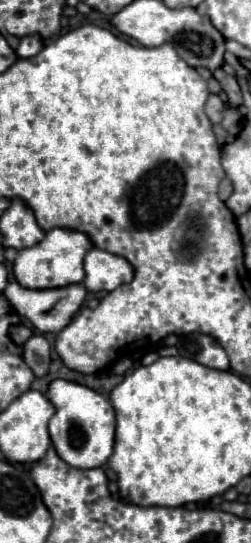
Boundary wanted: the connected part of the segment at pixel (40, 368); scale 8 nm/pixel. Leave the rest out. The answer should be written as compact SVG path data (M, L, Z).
M34 333L26 343L22 343L22 357L36 377L44 377L50 365L50 343L44 335Z

